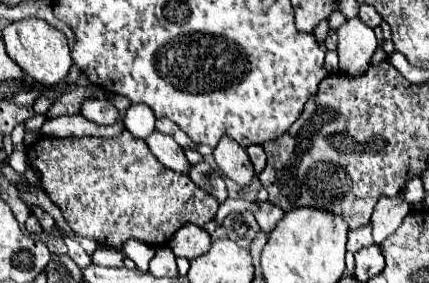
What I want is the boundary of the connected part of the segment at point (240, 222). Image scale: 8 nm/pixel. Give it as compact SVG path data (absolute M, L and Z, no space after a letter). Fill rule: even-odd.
M237 211L237 213L227 215L223 221L223 227L225 227L229 239L241 247L249 247L249 243L259 233L257 219L249 211Z

